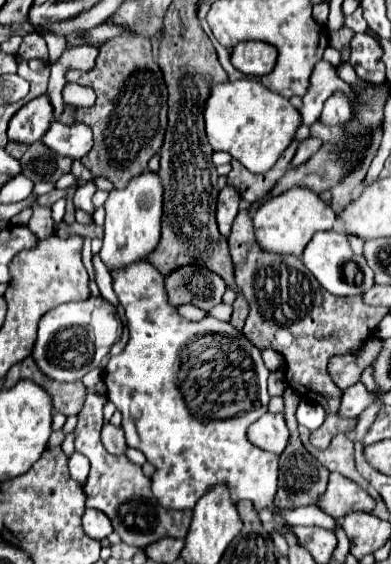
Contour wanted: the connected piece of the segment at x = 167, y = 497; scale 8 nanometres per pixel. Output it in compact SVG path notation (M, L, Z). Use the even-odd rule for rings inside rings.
M135 263L135 265L129 265L127 269L119 269L117 273L111 273L113 277L113 289L115 289L115 295L119 299L119 303L125 307L125 315L127 315L127 321L129 321L129 343L127 347L109 359L107 367L105 367L105 375L103 375L103 381L107 385L107 399L111 403L115 403L115 407L121 411L123 415L123 431L125 431L125 439L127 439L127 445L133 447L133 449L139 449L149 463L155 465L155 475L153 475L153 495L159 499L161 505L165 505L167 509L193 509L195 503L199 501L199 497L203 497L203 493L207 493L211 487L215 485L227 485L229 487L229 493L231 493L231 499L235 503L239 501L251 501L255 511L261 511L261 509L269 509L269 511L277 511L283 521L289 521L289 525L319 525L319 527L325 527L325 529L331 529L335 531L337 529L337 523L333 517L329 515L323 515L323 511L315 509L315 505L309 505L309 507L299 507L299 509L279 509L273 499L275 499L275 485L277 485L277 463L279 463L279 457L275 453L269 453L269 451L261 451L257 449L255 445L249 443L247 439L247 427L251 423L255 423L263 413L267 413L267 403L269 403L269 393L267 393L267 377L269 377L269 369L263 365L263 359L261 359L261 351L251 345L251 341L247 341L247 337L237 331L229 321L219 321L211 315L205 315L201 321L187 321L183 319L179 313L177 313L177 307L169 305L167 301L167 291L163 287L163 281L165 277L151 265L151 263Z

